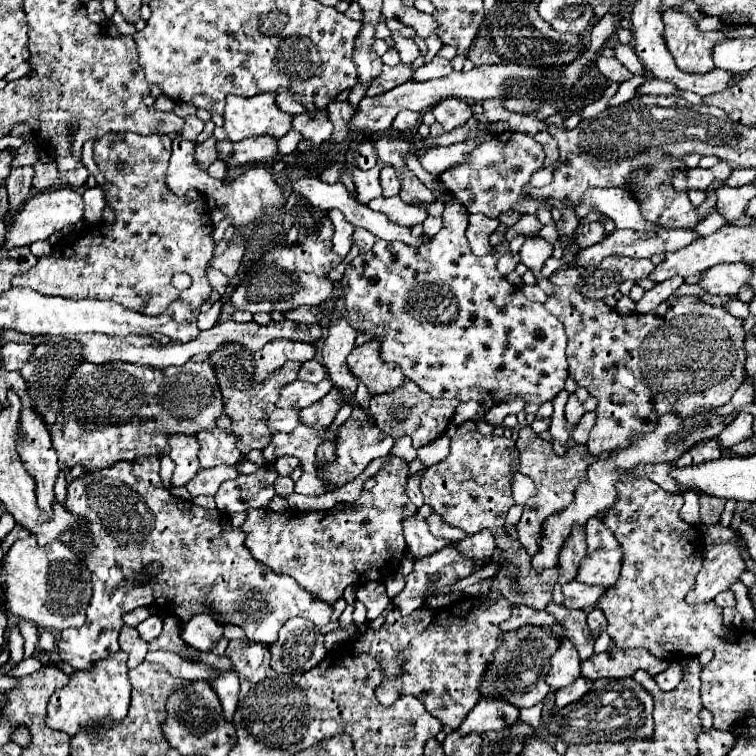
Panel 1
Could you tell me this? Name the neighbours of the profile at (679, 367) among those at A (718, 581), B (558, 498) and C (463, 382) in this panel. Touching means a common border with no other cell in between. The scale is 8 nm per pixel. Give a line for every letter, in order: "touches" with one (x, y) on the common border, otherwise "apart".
A: apart
B: touches (589, 453)
C: touches (564, 335)

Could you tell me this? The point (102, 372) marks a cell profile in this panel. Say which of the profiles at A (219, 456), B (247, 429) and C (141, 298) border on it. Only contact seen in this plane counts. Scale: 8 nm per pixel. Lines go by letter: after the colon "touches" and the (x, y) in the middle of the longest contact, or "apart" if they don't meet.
A: touches (204, 429)
B: touches (216, 383)
C: apart

